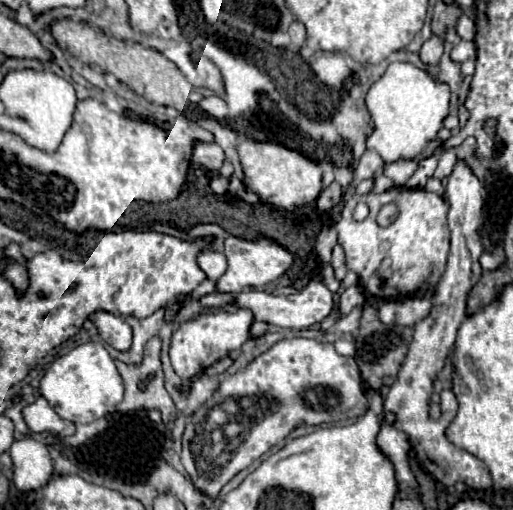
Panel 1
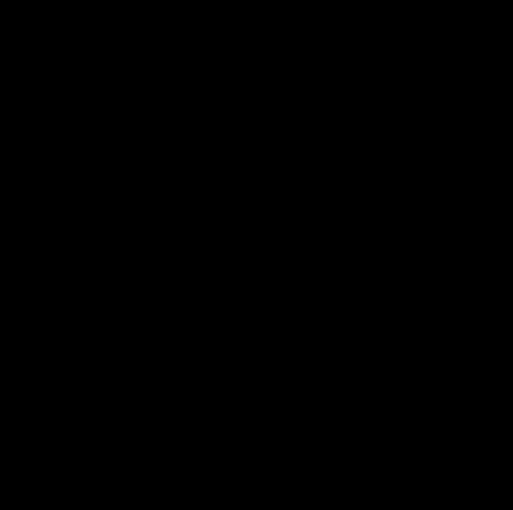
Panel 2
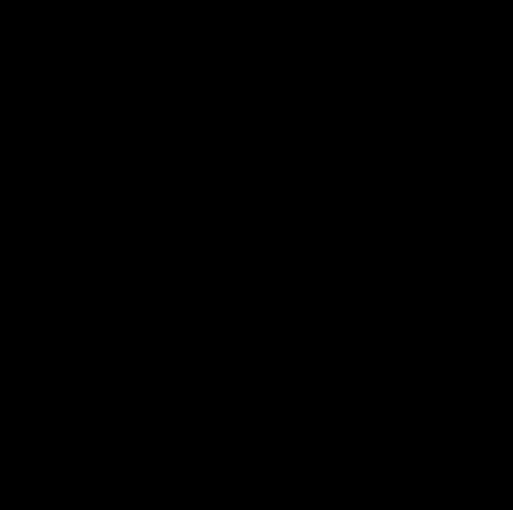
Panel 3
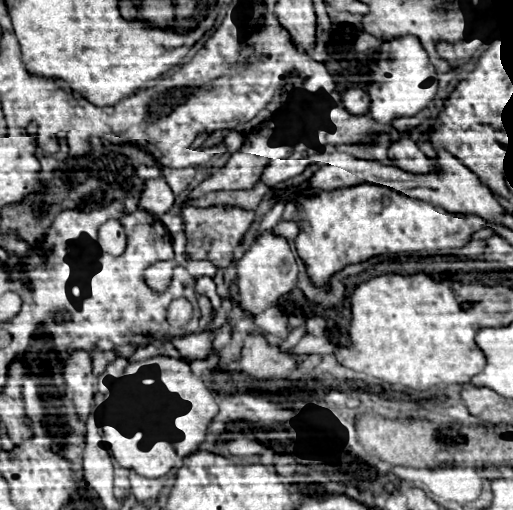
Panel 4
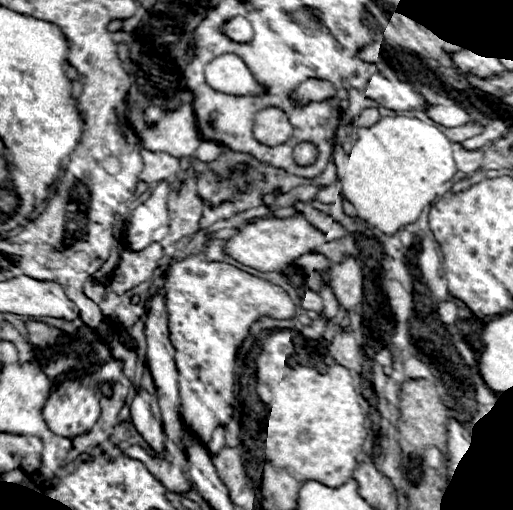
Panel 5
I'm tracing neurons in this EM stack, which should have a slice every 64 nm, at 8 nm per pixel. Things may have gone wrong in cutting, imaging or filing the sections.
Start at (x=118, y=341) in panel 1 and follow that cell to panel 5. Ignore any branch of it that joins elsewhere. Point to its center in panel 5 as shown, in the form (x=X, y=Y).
(x=143, y=410)

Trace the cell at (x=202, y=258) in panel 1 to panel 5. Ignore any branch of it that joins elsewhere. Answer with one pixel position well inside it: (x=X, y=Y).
(x=213, y=253)

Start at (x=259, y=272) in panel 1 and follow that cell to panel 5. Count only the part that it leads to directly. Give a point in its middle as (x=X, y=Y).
(x=263, y=245)

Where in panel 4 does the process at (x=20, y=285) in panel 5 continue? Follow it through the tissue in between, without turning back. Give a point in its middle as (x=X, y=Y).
(x=294, y=11)

